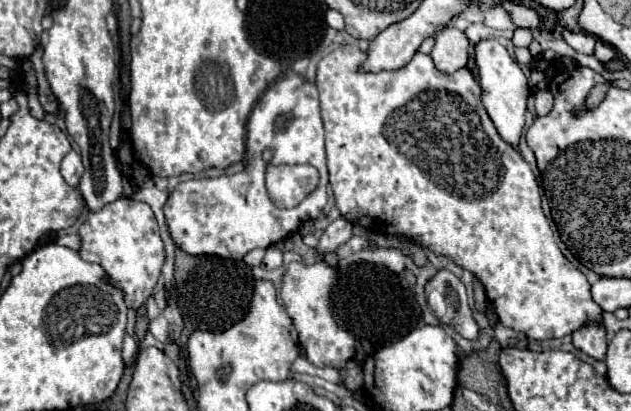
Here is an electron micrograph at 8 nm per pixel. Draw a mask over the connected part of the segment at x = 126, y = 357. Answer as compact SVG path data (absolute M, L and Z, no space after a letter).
M125 335L125 343L123 343L123 361L127 365L135 365L137 361L137 343L131 335Z

